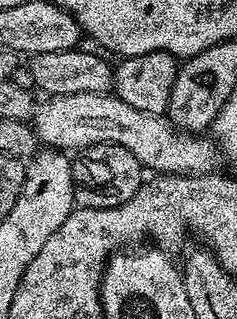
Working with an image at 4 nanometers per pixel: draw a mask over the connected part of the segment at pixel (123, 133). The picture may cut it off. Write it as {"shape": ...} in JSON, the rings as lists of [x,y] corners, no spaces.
{"shape":[[[82,91],[81,94],[61,95],[46,99],[45,103],[42,104],[41,102],[38,105],[38,108],[35,110],[33,114],[33,129],[42,145],[63,152],[80,152],[88,148],[89,146],[101,144],[115,144],[124,146],[125,150],[129,150],[131,154],[137,157],[139,163],[143,165],[144,169],[151,171],[152,168],[152,173],[155,174],[174,174],[176,176],[204,176],[204,174],[206,174],[207,172],[214,172],[216,171],[216,169],[220,167],[218,165],[219,160],[221,164],[221,149],[219,145],[215,143],[214,139],[212,139],[210,135],[196,134],[186,130],[180,130],[176,128],[174,124],[171,123],[170,119],[168,119],[166,115],[154,116],[153,114],[149,114],[148,111],[136,110],[133,108],[133,106],[131,106],[124,100],[120,99],[119,96],[114,95],[112,93]]]}

